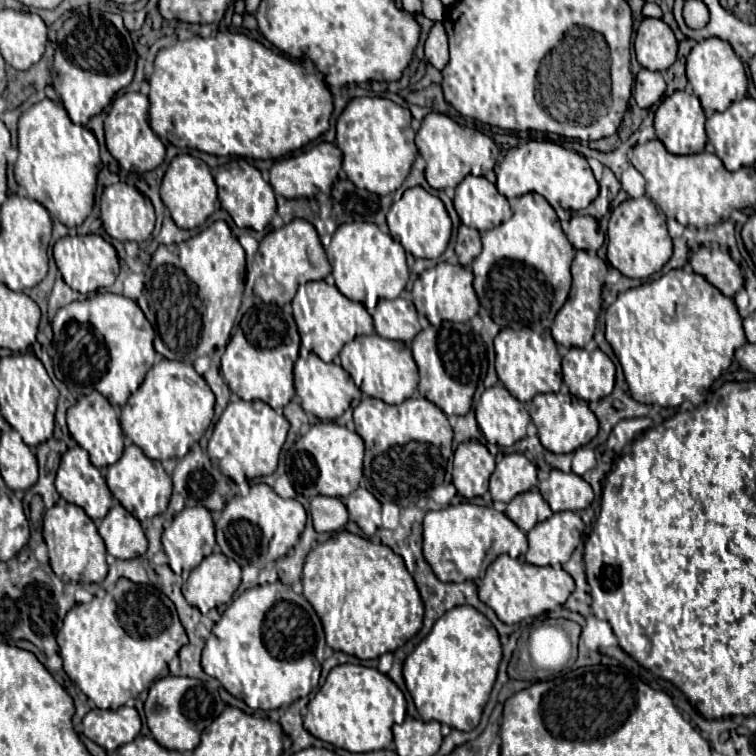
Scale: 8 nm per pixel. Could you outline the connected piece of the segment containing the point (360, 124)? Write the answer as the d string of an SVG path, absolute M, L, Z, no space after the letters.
M356 97L352 99L336 121L336 145L344 155L344 171L358 187L376 195L388 195L402 187L410 167L418 155L414 143L412 115L406 107L396 105L384 97Z

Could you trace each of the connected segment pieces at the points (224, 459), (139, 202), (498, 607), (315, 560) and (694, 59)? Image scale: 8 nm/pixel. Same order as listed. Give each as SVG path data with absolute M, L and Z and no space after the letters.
M232 401L222 417L218 419L214 433L208 441L208 455L212 459L218 459L220 471L236 481L238 485L244 483L244 479L256 479L264 475L272 475L278 465L280 449L286 441L290 423L284 415L278 415L270 405L262 401Z
M126 183L108 185L100 199L104 231L118 241L142 243L154 231L154 207L136 187Z
M500 555L486 571L482 579L480 599L494 609L502 623L520 623L526 617L540 617L546 611L564 605L570 593L574 591L574 579L562 567L536 567L518 559L510 559L508 555Z
M338 531L328 541L320 543L316 549L308 553L302 583L304 597L318 613L324 625L326 643L334 651L342 651L358 659L376 659L388 651L396 651L398 647L402 647L422 627L424 607L416 583L412 575L406 571L402 557L396 555L390 547L382 543L372 543L350 531Z
M718 37L704 39L690 51L690 55L686 58L686 76L694 93L698 95L706 115L716 113L716 111L724 111L730 103L746 97L748 79L746 79L744 65L736 57L736 53L732 51L730 43L722 41Z

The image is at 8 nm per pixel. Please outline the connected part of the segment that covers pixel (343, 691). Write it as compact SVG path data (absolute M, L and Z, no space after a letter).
M364 665L334 667L316 697L308 703L303 725L318 739L346 749L350 753L370 753L393 747L394 724L401 724L407 716L404 694L378 669Z

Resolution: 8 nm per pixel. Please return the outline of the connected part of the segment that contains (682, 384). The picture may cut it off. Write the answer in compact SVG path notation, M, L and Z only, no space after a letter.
M672 269L654 283L620 293L616 303L612 303L606 311L606 339L624 369L630 395L638 403L658 403L660 407L678 407L684 401L700 405L704 401L702 391L709 391L718 375L730 367L736 345L746 343L742 319L734 301L724 297L702 275L684 273L682 269Z

